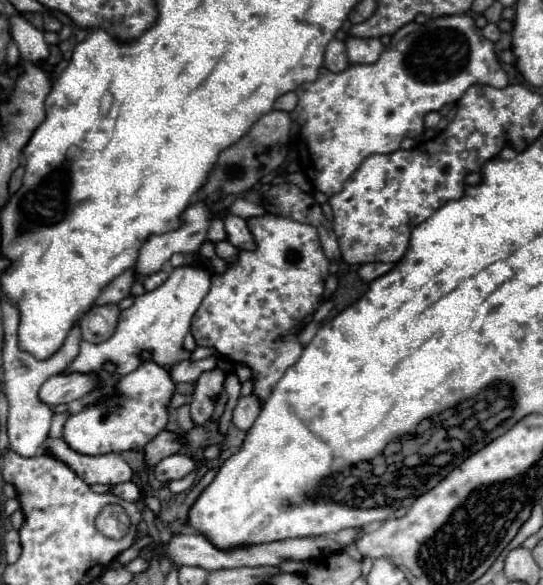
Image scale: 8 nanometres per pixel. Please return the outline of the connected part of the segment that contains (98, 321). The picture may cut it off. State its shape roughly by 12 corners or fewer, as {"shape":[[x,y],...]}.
{"shape":[[117,304],[91,308],[79,322],[87,342],[103,342],[115,332]]}

